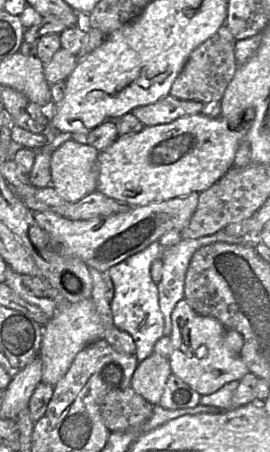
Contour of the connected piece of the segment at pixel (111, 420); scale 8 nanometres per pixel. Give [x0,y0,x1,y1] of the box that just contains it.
[100,386,153,432]

